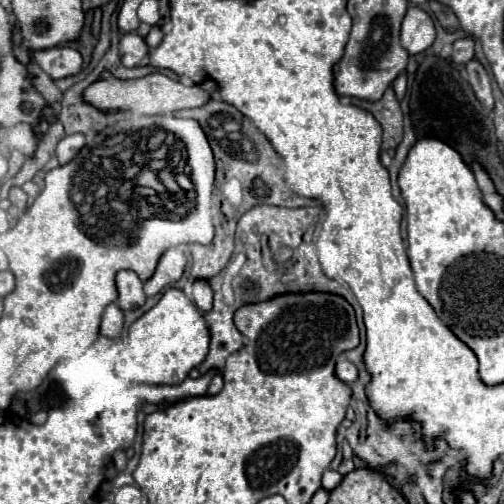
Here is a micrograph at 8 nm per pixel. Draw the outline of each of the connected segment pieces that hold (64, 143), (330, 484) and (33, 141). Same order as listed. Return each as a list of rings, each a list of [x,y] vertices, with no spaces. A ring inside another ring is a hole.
[[[83,134],[65,136],[65,138],[57,144],[59,164],[67,164],[69,160],[73,160],[73,156],[75,156],[83,146],[85,146],[85,136],[83,136]]]
[[[325,470],[325,474],[323,474],[323,488],[325,490],[333,490],[341,482],[341,478],[343,476],[337,470]]]
[[[21,122],[9,130],[9,148],[19,150],[27,158],[33,158],[39,142],[41,142],[41,134],[35,132],[31,124]]]

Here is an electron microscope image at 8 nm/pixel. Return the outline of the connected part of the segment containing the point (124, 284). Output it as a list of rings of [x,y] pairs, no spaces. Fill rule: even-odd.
[[[119,270],[115,276],[117,292],[119,292],[119,306],[123,310],[133,310],[145,304],[145,292],[143,292],[143,280],[133,270]]]

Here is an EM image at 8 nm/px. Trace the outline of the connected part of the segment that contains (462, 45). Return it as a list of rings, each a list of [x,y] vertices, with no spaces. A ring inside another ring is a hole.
[[[463,38],[457,40],[453,44],[453,52],[451,52],[451,60],[455,64],[467,64],[473,58],[473,40],[471,38]]]

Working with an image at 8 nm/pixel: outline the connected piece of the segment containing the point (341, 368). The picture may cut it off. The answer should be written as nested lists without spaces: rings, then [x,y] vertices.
[[[339,358],[337,364],[335,364],[335,376],[337,376],[339,380],[343,380],[345,384],[351,384],[351,382],[357,380],[357,368],[355,368],[349,360]]]

